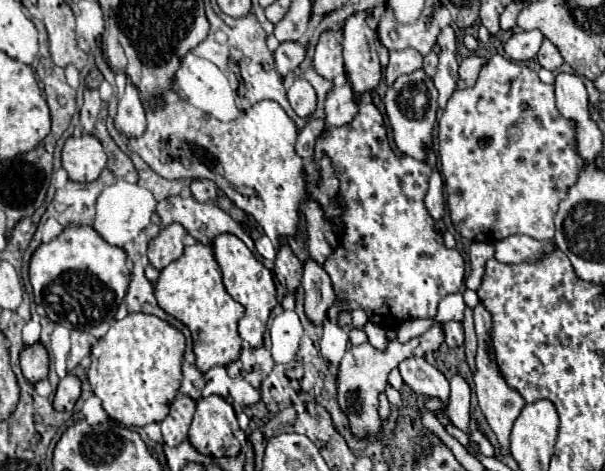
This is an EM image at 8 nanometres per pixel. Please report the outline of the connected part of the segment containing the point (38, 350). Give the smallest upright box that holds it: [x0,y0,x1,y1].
[21,343,49,385]

